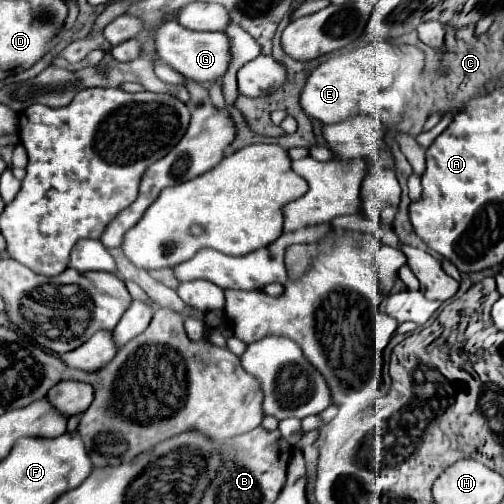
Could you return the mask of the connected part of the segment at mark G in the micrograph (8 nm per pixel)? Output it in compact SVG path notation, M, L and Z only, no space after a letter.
M168 20L158 24L154 34L156 52L162 62L172 66L186 78L196 82L212 82L224 76L230 62L230 40L222 32L194 32L180 26L176 20Z

